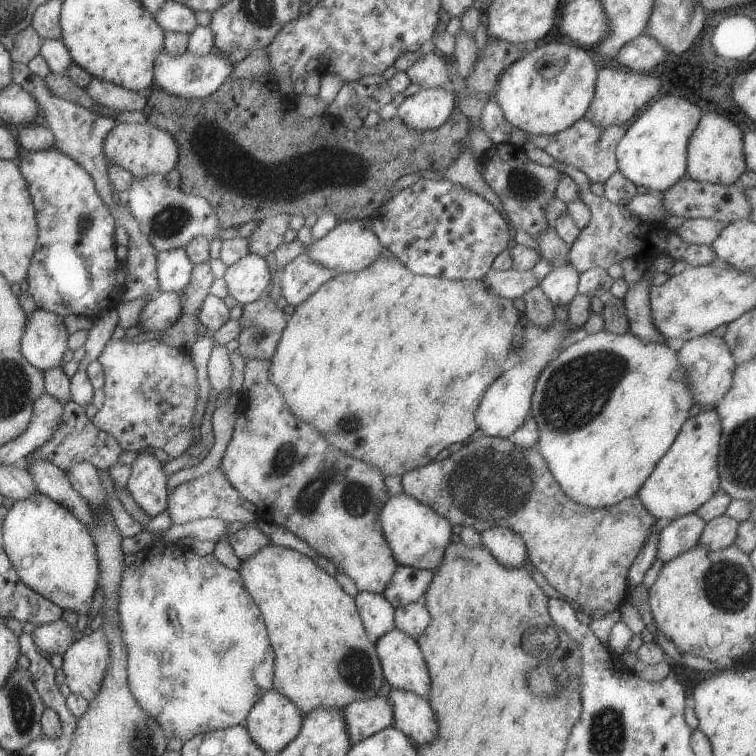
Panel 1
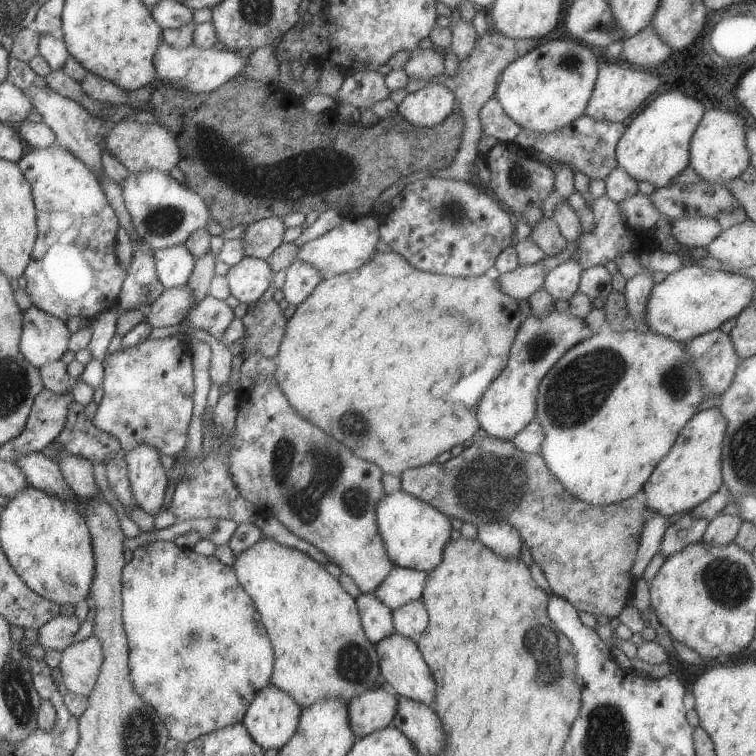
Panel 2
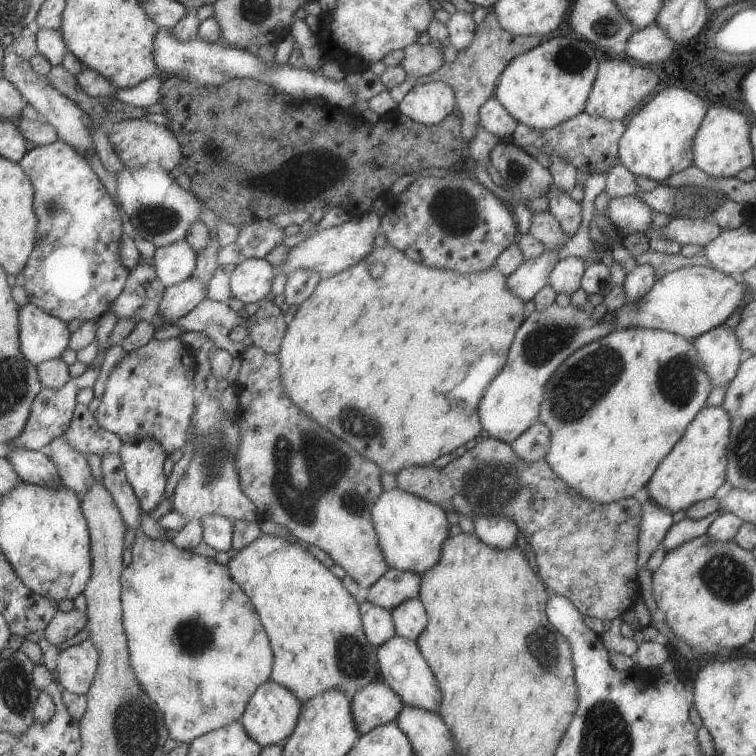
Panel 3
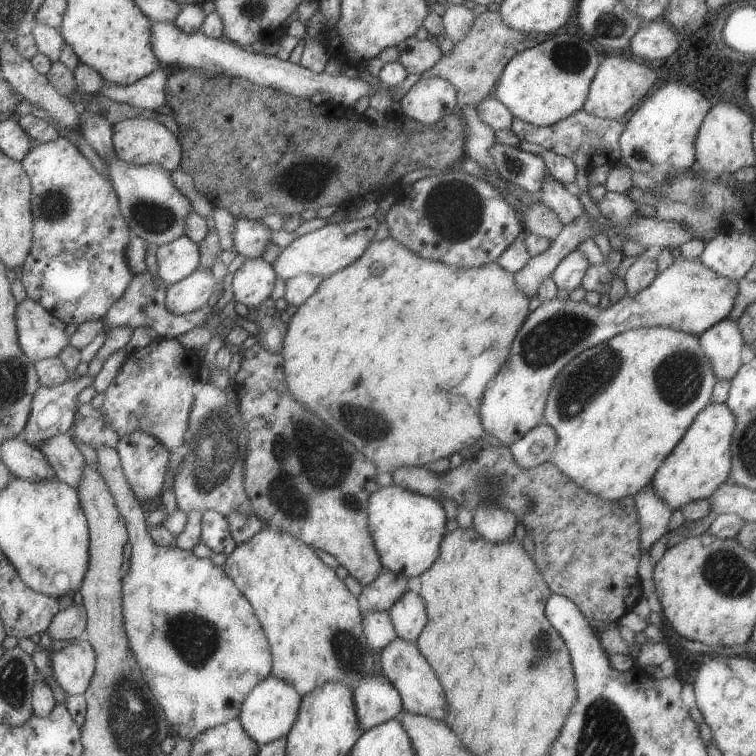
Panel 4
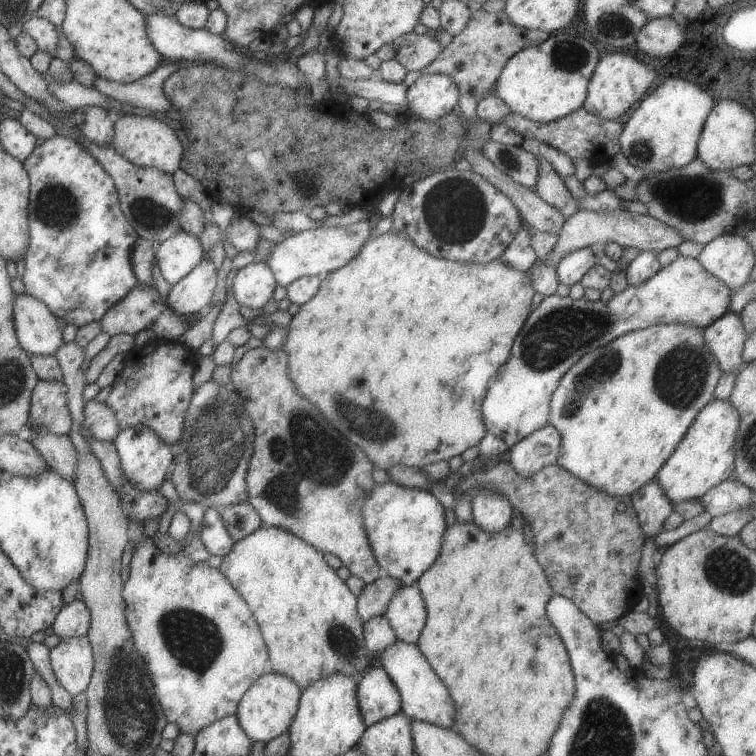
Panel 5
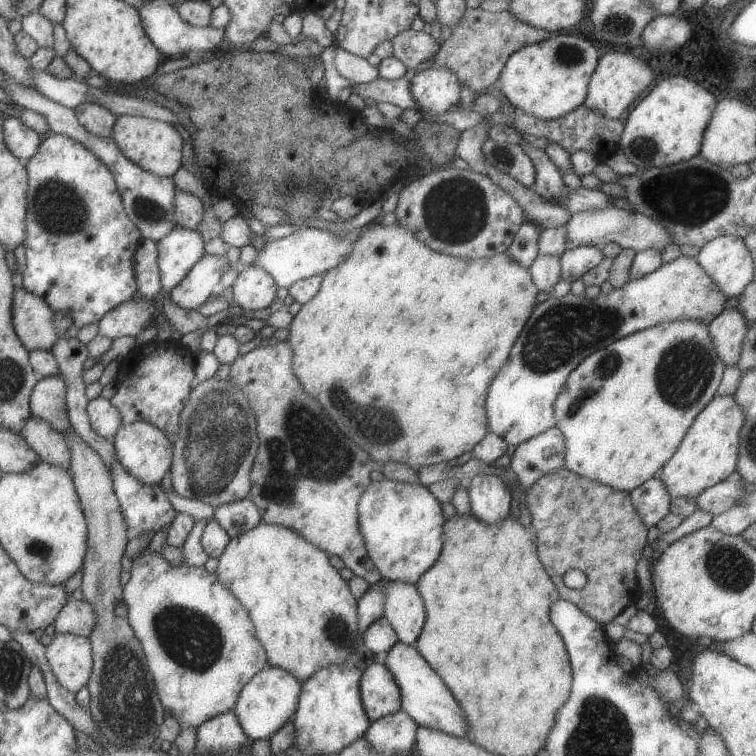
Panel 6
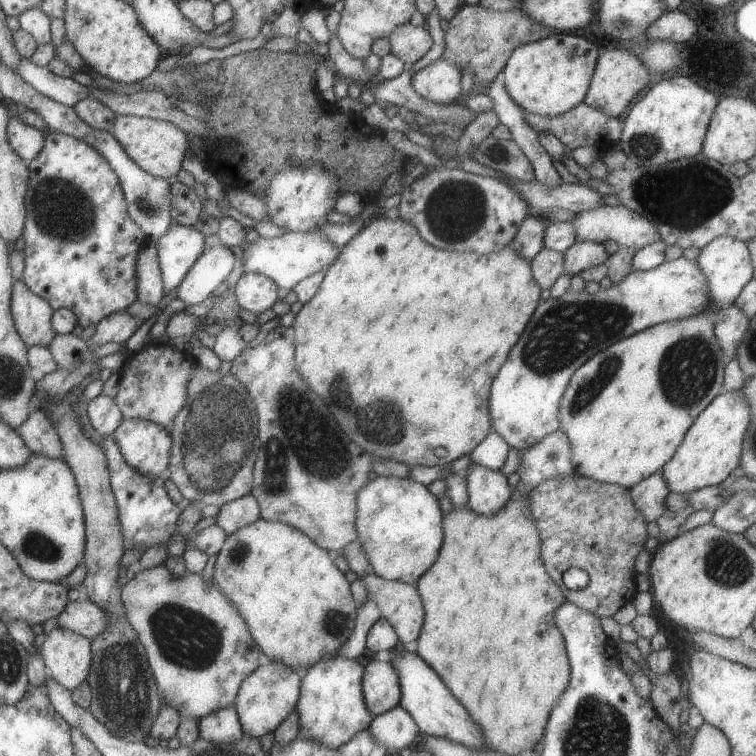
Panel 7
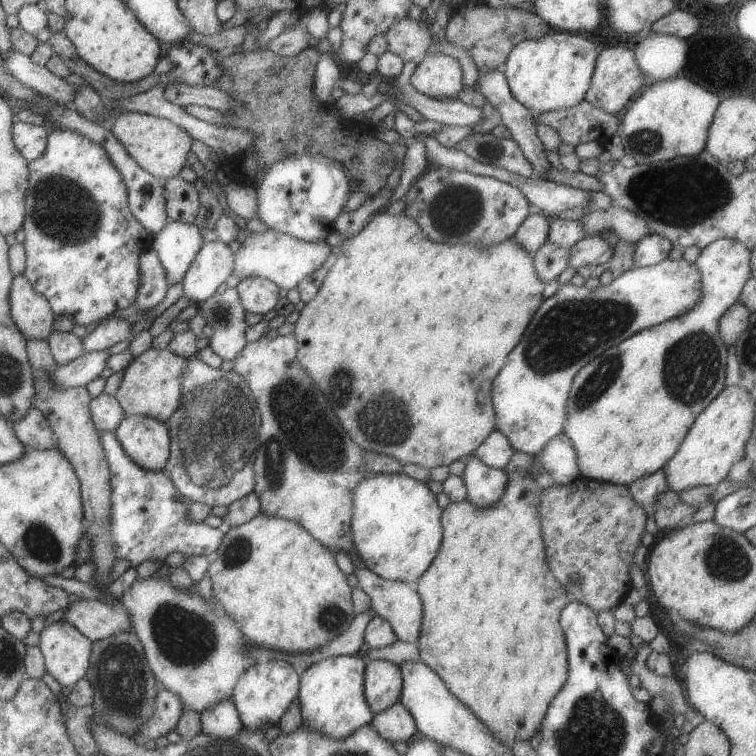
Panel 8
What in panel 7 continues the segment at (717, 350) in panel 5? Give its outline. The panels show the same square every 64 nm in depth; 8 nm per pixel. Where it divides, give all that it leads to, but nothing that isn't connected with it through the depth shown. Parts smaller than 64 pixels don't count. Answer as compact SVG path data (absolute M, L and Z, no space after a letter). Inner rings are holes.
M737 305L721 306L713 314L713 334L717 339L717 344L723 352L723 356L731 360L736 358L737 346L747 330L749 318L737 308Z

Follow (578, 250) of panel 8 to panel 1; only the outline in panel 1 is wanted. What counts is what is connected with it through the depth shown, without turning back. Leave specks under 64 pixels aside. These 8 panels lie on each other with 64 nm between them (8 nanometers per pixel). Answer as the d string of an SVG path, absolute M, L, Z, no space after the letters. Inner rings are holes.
M573 265L561 266L557 270L550 270L540 282L541 292L549 298L553 306L565 305L571 302L577 293L578 272Z

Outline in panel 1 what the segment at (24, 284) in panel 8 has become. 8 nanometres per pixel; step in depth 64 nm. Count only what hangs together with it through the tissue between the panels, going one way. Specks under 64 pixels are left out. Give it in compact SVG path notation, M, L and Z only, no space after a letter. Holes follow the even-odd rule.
M37 307L25 320L20 351L33 368L41 372L62 366L68 332L62 318Z

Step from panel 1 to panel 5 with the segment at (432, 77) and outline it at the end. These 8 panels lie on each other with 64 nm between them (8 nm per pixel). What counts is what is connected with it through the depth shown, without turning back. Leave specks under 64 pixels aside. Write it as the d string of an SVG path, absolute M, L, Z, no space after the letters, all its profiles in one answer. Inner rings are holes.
M413 31L395 38L391 46L394 58L407 72L416 72L427 67L442 50L437 37L429 38L425 34L418 36Z

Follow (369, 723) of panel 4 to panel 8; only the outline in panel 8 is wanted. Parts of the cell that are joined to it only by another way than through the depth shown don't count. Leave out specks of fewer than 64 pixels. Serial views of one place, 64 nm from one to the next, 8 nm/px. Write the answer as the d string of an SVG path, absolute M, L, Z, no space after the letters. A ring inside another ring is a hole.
M373 659L367 662L363 676L363 696L373 714L399 701L401 671L392 662Z

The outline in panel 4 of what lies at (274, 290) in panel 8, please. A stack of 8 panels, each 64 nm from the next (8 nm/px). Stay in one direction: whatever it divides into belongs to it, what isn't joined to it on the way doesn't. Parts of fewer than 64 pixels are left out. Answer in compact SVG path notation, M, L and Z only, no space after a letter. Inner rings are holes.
M261 257L246 259L233 274L233 301L249 309L259 307L270 296L275 281L273 268Z

